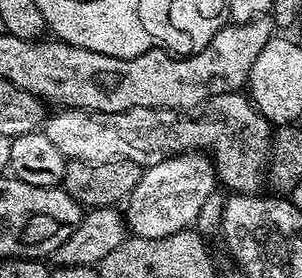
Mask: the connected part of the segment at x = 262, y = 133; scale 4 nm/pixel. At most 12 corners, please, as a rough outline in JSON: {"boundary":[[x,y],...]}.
{"boundary":[[242,92],[187,111],[57,109],[66,160],[143,169],[207,152],[218,182],[256,194],[272,124]]}

